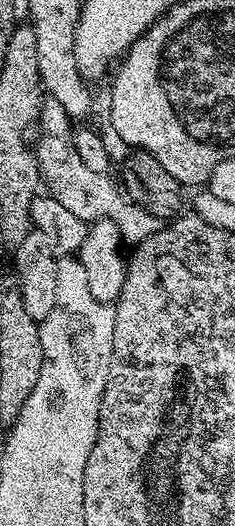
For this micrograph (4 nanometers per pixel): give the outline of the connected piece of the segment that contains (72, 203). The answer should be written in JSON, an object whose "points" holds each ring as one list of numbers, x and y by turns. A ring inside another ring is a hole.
{"points":[[47,99,43,103,42,111,38,113,36,121,37,127,42,127,42,137,38,140,38,145,33,145,32,151,38,160,41,183,49,195,60,202,76,218,93,222,96,220,110,220,116,225,119,234,127,245,136,246,144,238,156,234,164,226,161,216,148,214,148,210,136,208,130,202,129,196,125,195,123,189,117,183,114,184,109,179,109,175,88,170,84,162,80,162,80,154,76,154,72,136,72,118,54,100]]}

